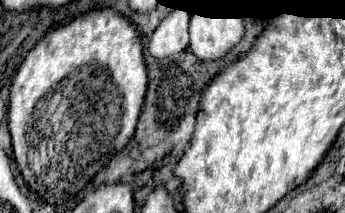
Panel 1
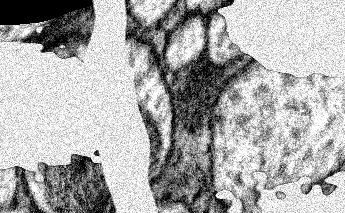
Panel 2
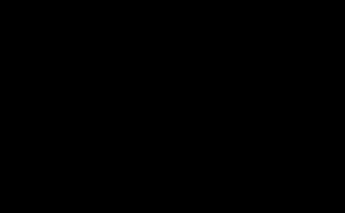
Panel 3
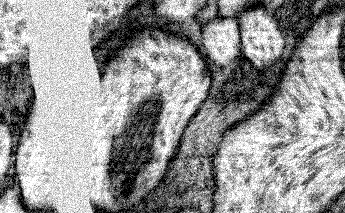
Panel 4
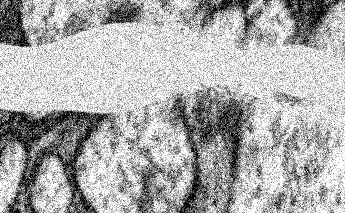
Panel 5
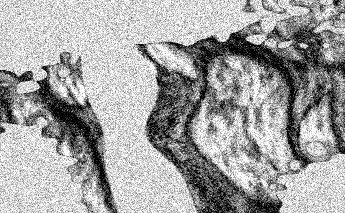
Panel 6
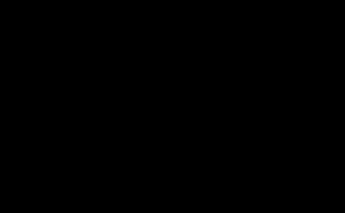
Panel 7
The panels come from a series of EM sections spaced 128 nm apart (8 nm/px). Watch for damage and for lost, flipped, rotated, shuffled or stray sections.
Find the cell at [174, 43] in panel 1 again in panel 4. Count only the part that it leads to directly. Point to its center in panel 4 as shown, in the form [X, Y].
[223, 40]

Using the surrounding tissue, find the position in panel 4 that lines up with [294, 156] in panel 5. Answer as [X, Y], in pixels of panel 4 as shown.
[322, 145]

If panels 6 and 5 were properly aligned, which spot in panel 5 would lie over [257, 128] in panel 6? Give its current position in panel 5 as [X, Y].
[126, 171]

